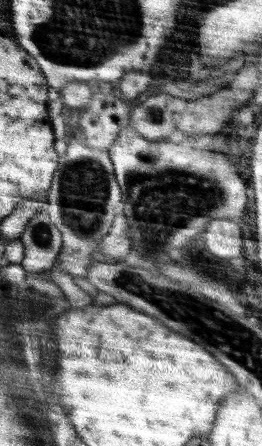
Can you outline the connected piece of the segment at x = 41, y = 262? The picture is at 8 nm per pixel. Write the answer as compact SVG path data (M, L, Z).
M48 209L32 218L22 235L22 241L28 247L22 264L26 271L40 273L55 267L62 240L61 232L56 228Z

